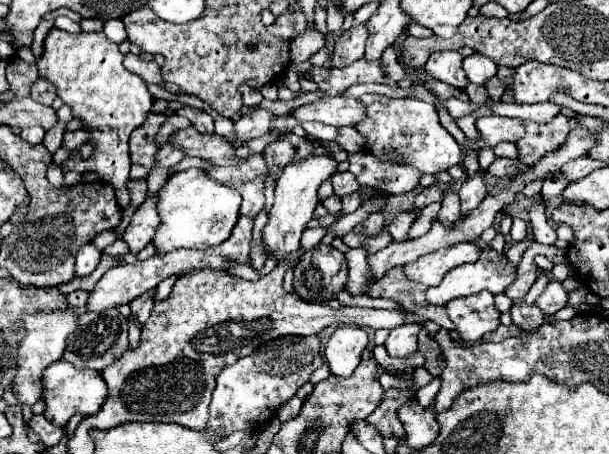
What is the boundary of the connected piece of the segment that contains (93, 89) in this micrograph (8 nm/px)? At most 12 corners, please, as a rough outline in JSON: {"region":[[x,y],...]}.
{"region":[[52,28],[38,74],[92,130],[96,172],[130,204],[130,134],[154,102],[104,32]]}

